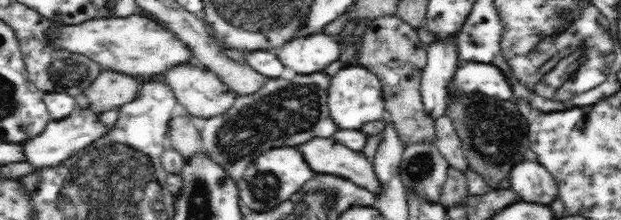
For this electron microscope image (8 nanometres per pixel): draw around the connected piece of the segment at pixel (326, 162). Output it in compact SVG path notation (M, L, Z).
M314 137L298 145L300 155L315 173L336 174L346 177L375 193L376 199L382 191L382 184L374 172L373 163L368 161L363 152L348 149L334 137Z

